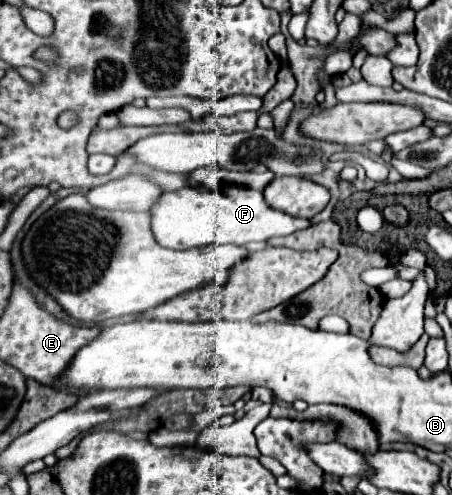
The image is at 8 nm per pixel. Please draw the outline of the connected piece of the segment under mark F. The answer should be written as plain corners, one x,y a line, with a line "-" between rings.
230,186
226,194
206,188
180,188
164,192
152,206
152,232
158,244
174,250
188,250
208,244
248,244
270,240
274,236
288,236
310,226
310,220
292,218
286,212
274,210
266,204
260,190
246,186

